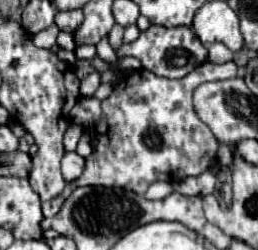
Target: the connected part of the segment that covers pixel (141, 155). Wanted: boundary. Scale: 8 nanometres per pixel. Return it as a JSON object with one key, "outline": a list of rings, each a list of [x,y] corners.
{"outline":[[[204,62],[198,70],[192,70],[186,78],[168,80],[140,70],[136,74],[138,84],[124,76],[114,92],[102,100],[102,118],[96,126],[96,148],[86,158],[84,174],[66,184],[66,190],[48,202],[42,202],[42,212],[52,218],[60,212],[64,200],[80,186],[118,186],[144,194],[156,180],[172,180],[172,176],[192,176],[216,164],[216,152],[220,142],[212,130],[198,118],[192,106],[192,92],[204,82],[220,82],[236,76],[236,64],[212,64]]]}

